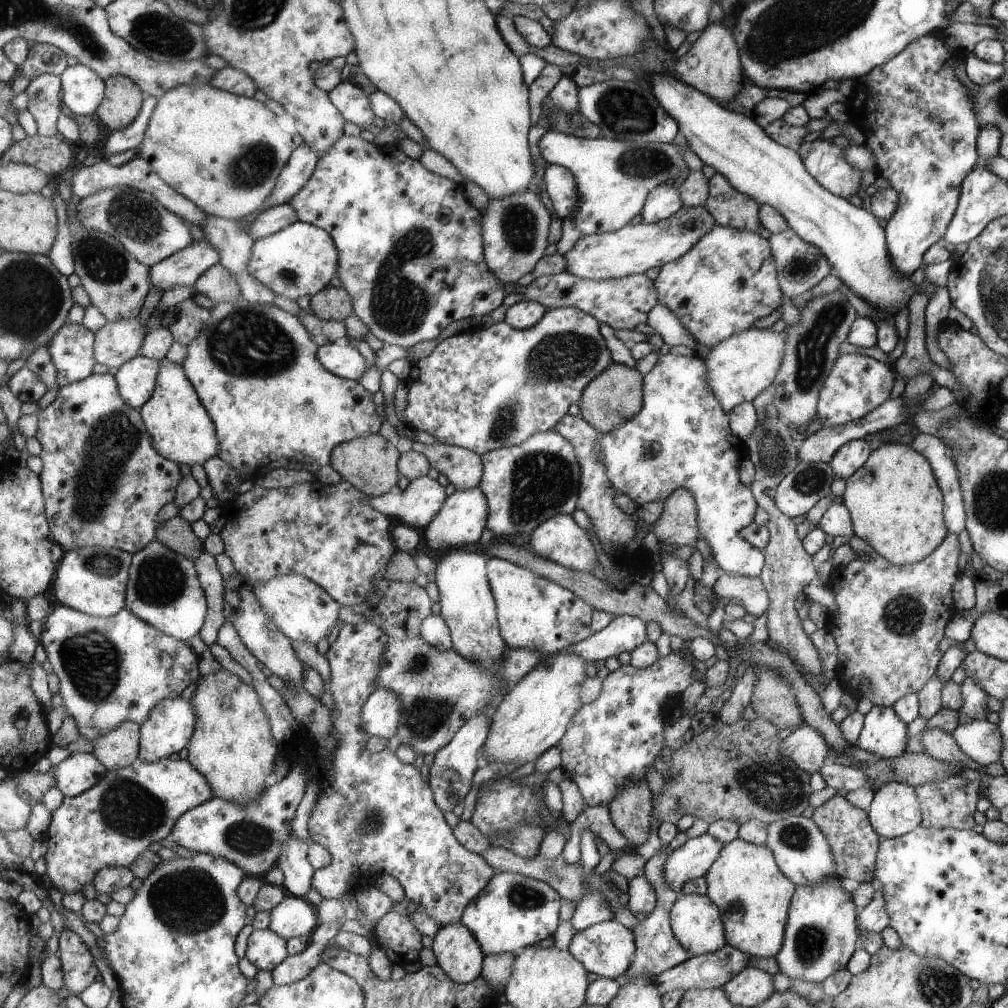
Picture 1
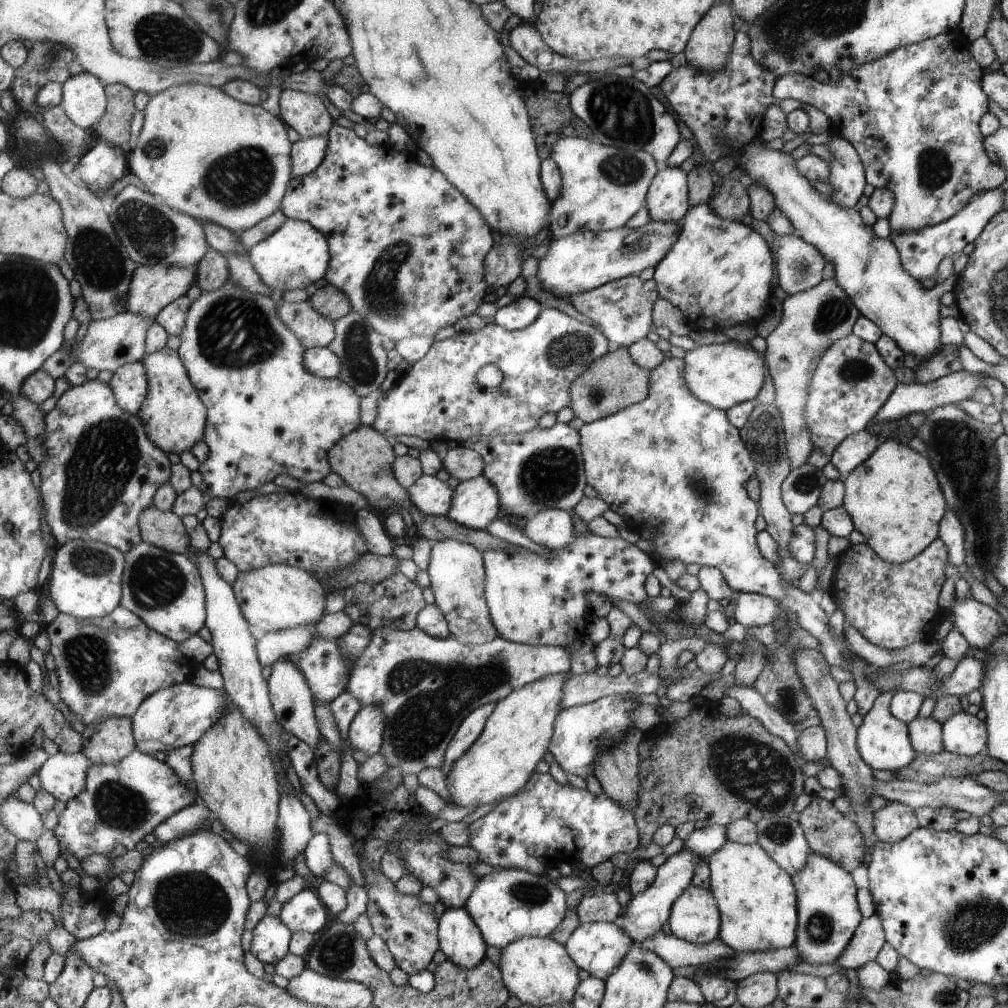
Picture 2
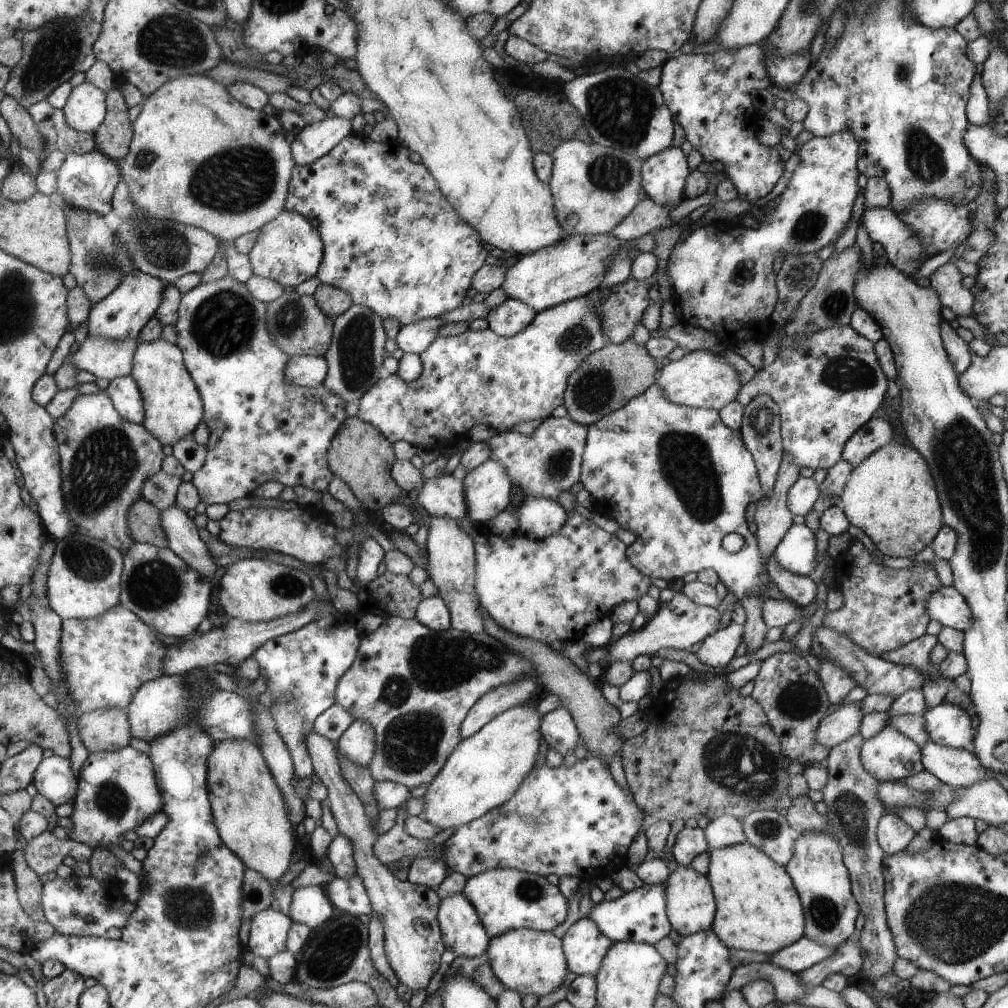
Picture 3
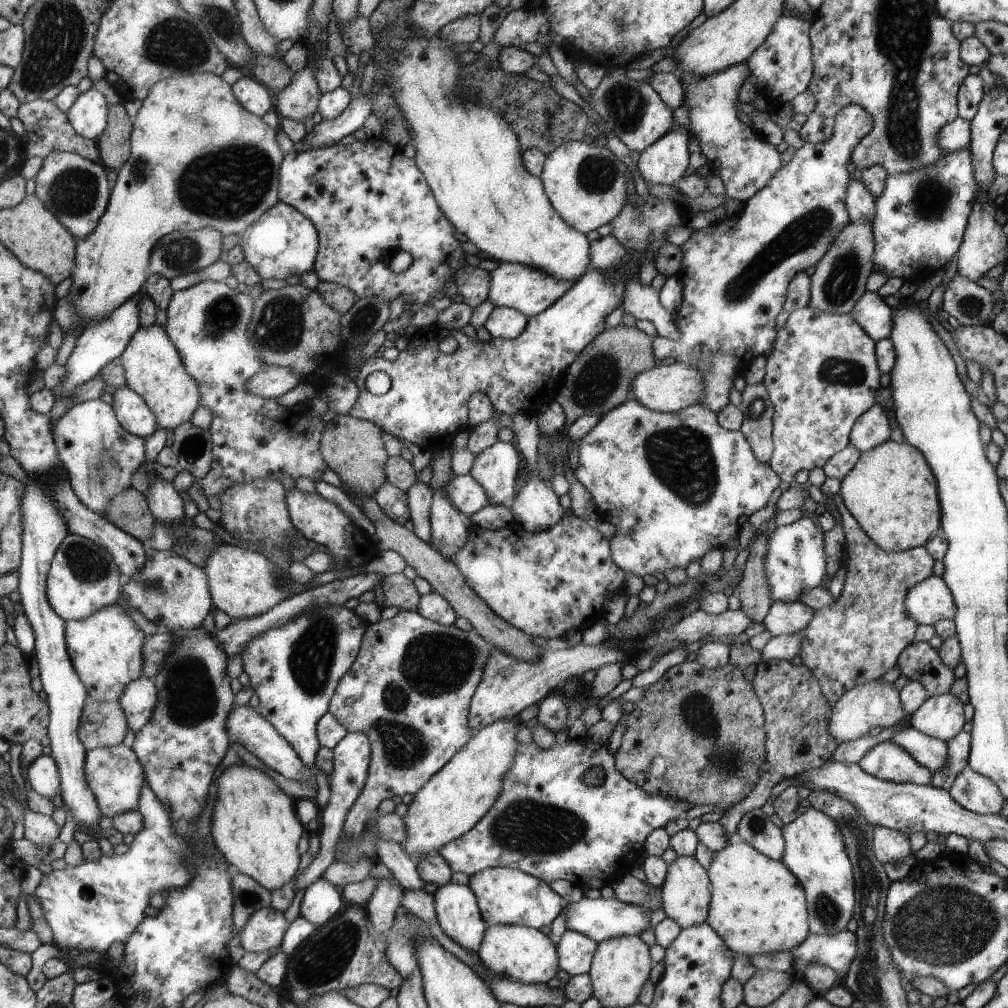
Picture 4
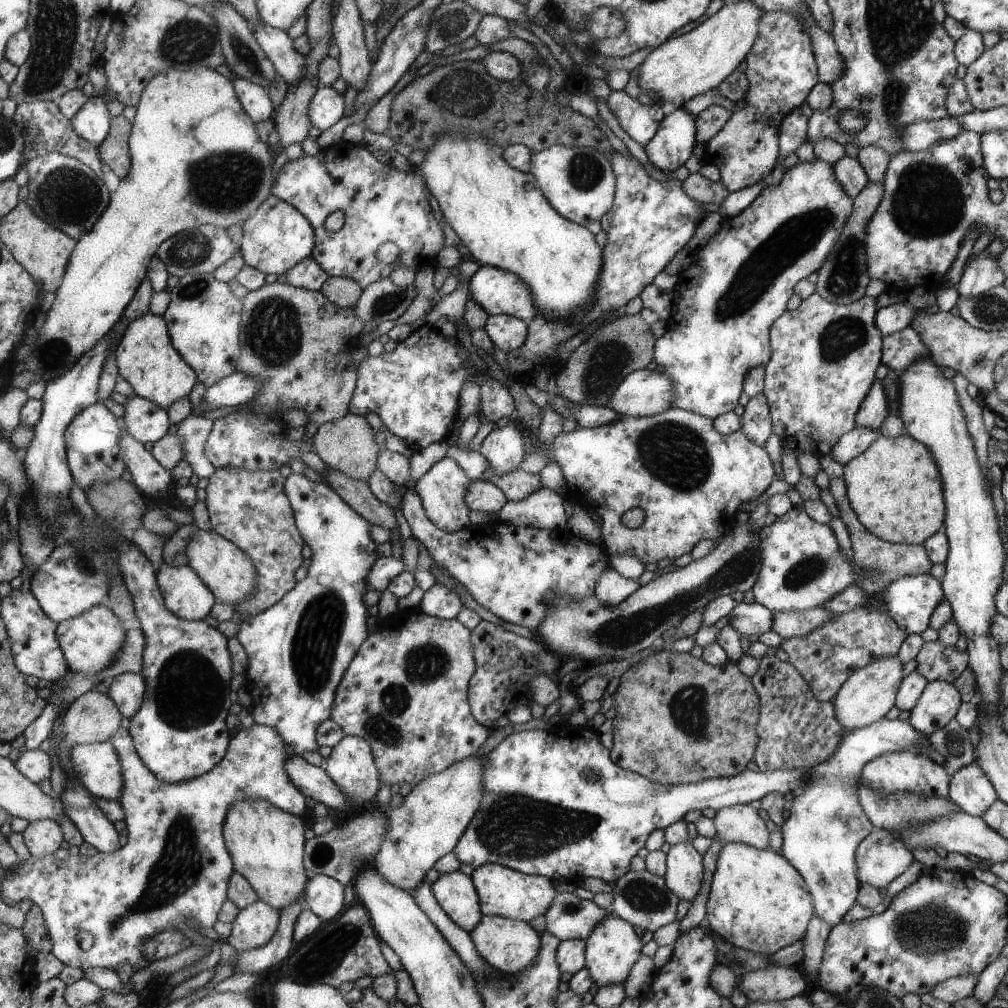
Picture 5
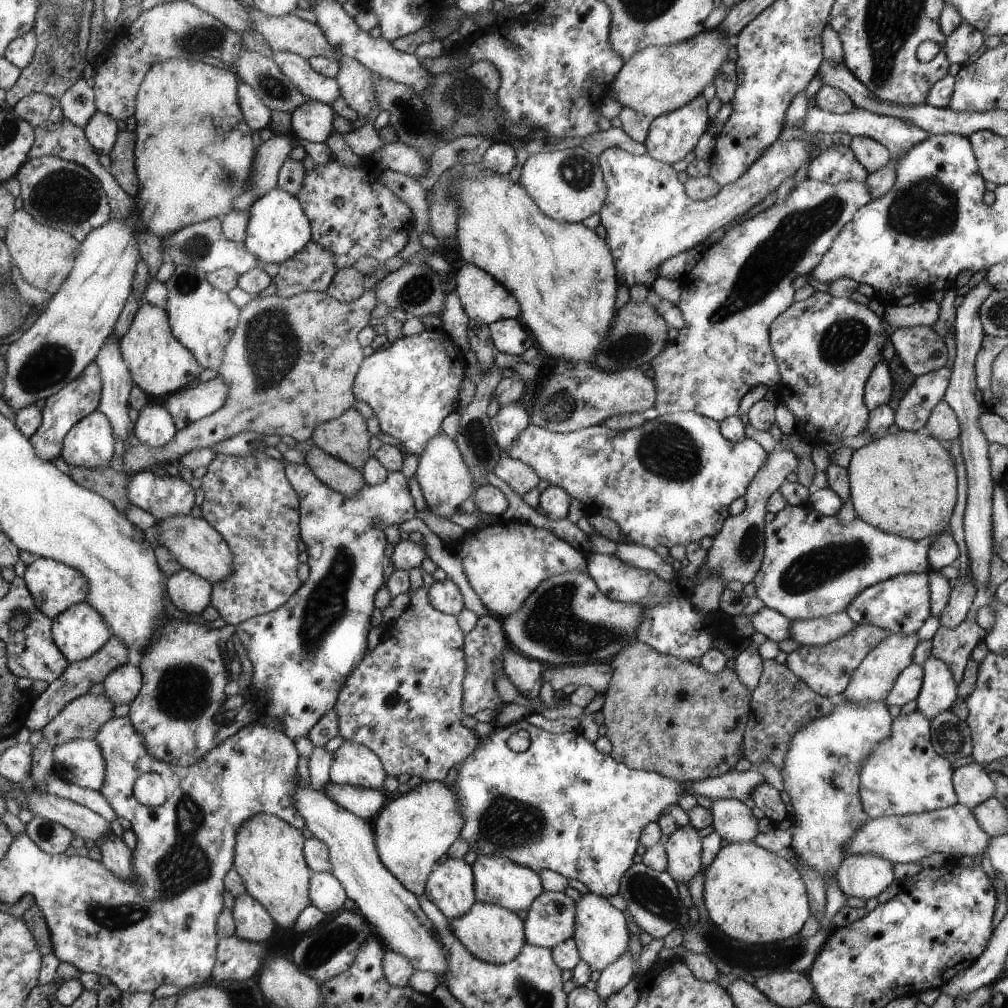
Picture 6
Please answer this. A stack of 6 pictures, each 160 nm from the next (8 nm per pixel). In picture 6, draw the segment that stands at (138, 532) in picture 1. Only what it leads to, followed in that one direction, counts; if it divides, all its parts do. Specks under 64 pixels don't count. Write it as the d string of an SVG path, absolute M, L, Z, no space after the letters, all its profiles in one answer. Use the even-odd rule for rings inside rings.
M93 411L67 433L62 458L73 467L107 468L115 454L115 442L110 418L103 411Z

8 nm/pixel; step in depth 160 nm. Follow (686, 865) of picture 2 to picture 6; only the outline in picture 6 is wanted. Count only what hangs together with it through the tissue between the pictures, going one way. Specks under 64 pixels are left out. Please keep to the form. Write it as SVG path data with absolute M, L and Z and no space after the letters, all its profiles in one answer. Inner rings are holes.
M543 891L526 910L527 917L523 921L523 930L526 930L527 945L547 947L558 945L574 936L575 901L559 891Z

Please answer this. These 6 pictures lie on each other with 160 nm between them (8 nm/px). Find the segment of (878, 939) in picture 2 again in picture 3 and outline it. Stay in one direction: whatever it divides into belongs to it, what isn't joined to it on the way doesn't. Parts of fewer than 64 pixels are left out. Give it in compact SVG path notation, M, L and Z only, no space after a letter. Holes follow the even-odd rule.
M857 933L854 937L847 939L842 945L835 947L833 954L823 961L809 966L802 973L795 974L807 988L819 986L822 981L832 974L844 975L848 980L855 977L862 969L862 954L857 942Z

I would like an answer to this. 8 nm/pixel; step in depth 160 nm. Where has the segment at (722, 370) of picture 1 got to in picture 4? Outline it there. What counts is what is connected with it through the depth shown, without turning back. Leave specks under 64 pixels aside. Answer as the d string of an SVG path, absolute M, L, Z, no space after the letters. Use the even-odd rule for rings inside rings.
M673 362L669 366L653 366L634 378L631 385L629 398L637 400L649 410L669 413L686 409L690 405L698 405L706 394L706 386L702 374L693 366L687 366L683 362Z

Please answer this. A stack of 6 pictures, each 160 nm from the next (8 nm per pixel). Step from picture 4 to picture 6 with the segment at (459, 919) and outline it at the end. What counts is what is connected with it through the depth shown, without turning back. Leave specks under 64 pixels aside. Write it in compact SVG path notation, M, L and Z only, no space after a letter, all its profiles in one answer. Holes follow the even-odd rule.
M447 858L430 874L426 895L450 920L462 917L477 902L474 867L464 859Z

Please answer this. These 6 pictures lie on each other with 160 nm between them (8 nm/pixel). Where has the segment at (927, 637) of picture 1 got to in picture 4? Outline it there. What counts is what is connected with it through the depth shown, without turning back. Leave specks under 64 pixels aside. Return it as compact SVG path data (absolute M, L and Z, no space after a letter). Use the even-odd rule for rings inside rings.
M838 493L829 499L835 506L835 514L844 533L844 551L848 558L847 568L845 568L845 583L840 596L829 608L814 611L814 616L810 618L810 622L801 634L801 646L799 646L797 656L801 660L801 665L813 674L823 698L831 706L851 686L883 676L887 670L895 666L901 650L912 643L917 625L911 618L907 618L905 592L911 586L918 585L921 580L932 576L931 570L934 561L927 553L925 546L893 553L882 550L859 527L857 520L847 510Z

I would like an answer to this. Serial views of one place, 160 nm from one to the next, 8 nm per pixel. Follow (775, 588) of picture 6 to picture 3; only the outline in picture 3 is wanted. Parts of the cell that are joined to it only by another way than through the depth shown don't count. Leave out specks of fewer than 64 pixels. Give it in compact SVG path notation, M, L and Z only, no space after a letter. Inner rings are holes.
M794 524L787 530L774 551L775 562L789 574L809 576L815 566L816 543L805 524Z

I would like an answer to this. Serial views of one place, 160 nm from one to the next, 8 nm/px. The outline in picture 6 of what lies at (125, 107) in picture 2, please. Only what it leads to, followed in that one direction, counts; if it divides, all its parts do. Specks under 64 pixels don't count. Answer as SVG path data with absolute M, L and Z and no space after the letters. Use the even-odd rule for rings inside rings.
M125 129L118 134L118 140L109 153L112 173L117 177L120 185L132 196L140 193L138 170L136 167L136 131Z

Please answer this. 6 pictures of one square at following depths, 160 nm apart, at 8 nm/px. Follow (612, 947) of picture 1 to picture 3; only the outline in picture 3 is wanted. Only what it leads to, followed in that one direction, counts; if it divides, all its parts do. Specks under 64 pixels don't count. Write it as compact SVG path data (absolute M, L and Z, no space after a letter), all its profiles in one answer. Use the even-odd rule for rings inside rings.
M580 918L567 928L563 936L567 972L594 976L611 944L613 942L598 930L595 922Z

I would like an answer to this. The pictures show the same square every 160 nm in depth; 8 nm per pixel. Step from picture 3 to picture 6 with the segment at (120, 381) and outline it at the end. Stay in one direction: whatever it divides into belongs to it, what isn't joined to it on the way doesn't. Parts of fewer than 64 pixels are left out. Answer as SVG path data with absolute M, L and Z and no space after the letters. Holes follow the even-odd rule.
M148 403L139 410L134 425L134 434L143 444L152 447L166 447L179 432L173 415L162 405Z

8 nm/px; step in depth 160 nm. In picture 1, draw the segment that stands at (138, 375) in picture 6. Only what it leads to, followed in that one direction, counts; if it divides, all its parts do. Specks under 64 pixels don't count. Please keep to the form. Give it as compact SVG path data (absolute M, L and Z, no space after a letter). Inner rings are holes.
M167 358L159 361L159 377L155 393L141 412L147 432L154 442L154 448L164 458L191 468L206 464L209 458L218 456L219 450L222 450L215 422L181 364L169 362Z

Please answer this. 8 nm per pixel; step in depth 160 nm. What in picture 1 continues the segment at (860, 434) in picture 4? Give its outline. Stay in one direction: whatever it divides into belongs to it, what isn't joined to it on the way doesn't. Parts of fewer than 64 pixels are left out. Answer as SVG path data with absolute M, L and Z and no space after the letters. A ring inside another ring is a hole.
M854 439L850 442L841 444L831 459L828 466L831 468L834 476L843 480L849 478L861 464L865 463L867 456L872 451L869 449L867 442L863 439Z

